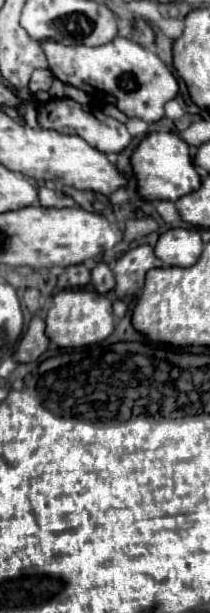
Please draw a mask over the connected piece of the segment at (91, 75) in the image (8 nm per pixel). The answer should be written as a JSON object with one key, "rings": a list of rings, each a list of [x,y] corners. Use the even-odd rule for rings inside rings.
{"rings":[[[116,36],[104,46],[62,46],[54,40],[40,42],[52,74],[64,84],[80,88],[82,84],[102,92],[108,100],[112,98],[116,108],[128,118],[140,118],[144,122],[158,122],[164,116],[164,104],[174,100],[178,94],[178,82],[162,60],[140,44]]]}

